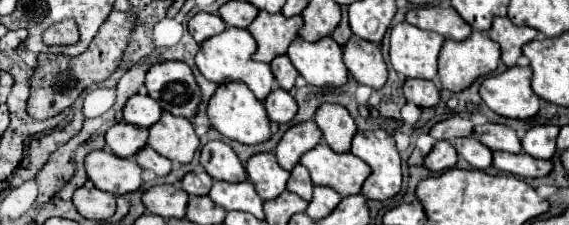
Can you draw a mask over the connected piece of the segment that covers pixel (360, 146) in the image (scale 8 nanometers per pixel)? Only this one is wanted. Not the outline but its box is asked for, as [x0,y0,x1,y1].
[350,131,402,201]

